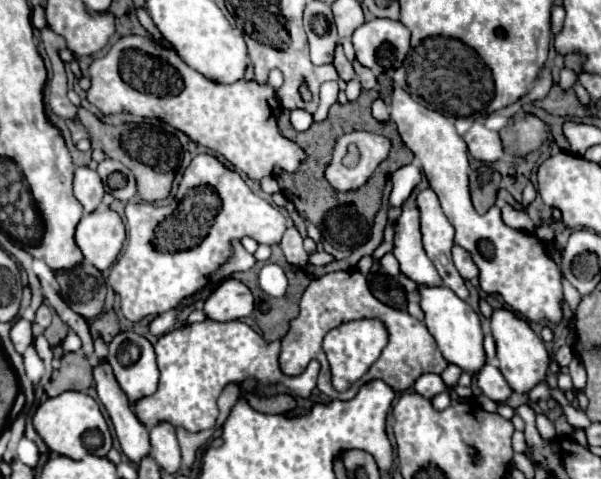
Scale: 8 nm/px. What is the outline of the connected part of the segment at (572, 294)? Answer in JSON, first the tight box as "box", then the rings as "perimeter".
{"box":[562,279,580,315],"perimeter":[[[562,279],[562,285],[564,285],[564,299],[566,299],[566,303],[568,303],[568,307],[572,309],[572,315],[574,315],[574,309],[578,307],[578,297],[580,297],[580,293],[578,293],[566,279]]]}

